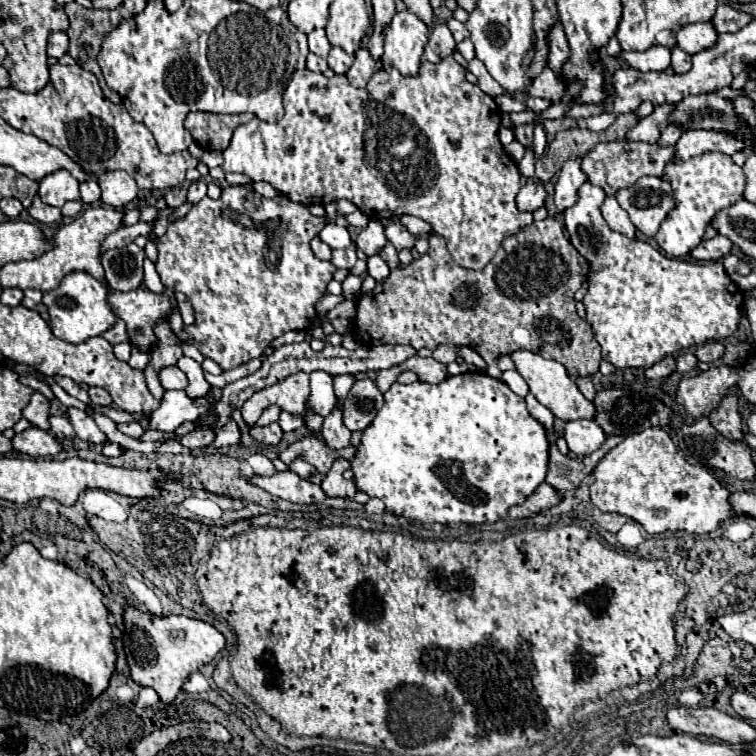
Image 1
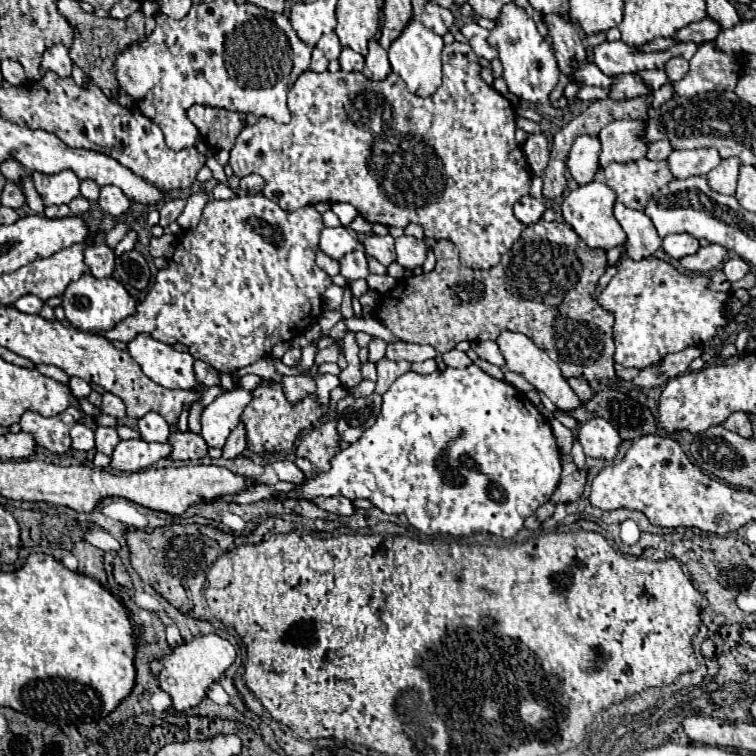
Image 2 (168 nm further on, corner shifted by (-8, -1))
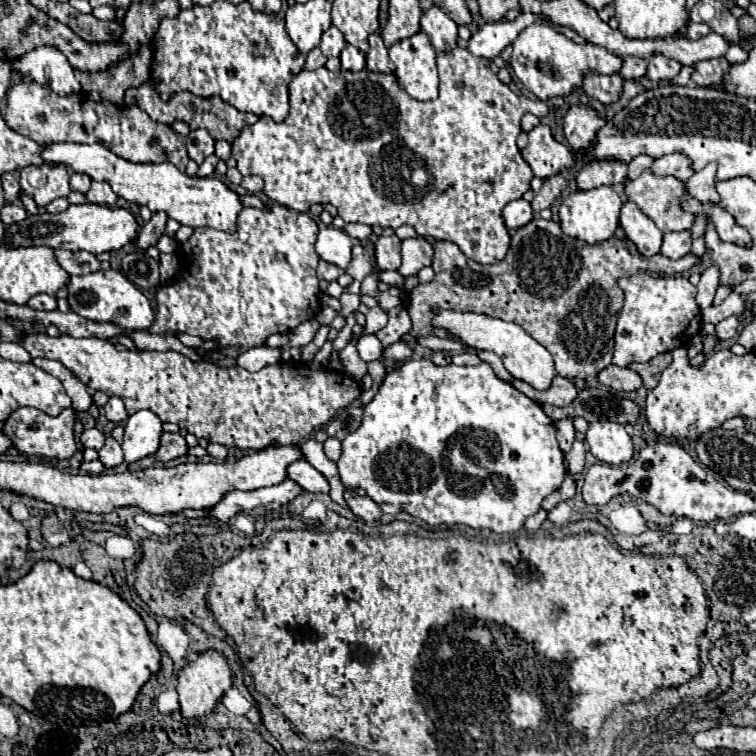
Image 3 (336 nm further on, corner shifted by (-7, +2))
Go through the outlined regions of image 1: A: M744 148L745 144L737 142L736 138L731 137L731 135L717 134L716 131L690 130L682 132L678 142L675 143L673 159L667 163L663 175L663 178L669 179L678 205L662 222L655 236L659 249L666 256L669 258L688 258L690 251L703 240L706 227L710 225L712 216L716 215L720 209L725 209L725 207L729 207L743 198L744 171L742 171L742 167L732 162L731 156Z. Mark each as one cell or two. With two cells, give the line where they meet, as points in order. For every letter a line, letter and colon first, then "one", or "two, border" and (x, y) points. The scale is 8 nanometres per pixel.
A: two, border (730, 156), (713, 151), (692, 156), (685, 161), (673, 159)

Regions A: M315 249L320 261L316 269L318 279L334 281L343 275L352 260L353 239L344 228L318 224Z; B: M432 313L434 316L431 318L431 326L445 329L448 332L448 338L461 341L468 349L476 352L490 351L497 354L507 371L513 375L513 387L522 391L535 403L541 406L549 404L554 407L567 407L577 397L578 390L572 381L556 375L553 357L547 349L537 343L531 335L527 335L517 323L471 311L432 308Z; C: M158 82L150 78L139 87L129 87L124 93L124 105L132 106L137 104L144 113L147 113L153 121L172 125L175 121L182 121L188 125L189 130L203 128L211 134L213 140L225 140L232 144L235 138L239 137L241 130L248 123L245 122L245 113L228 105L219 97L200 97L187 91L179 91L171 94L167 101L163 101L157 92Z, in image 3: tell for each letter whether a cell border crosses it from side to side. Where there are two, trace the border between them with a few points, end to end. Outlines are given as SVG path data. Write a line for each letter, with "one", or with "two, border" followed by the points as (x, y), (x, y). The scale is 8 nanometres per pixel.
A: two, border (320, 260), (334, 264), (343, 272)
B: two, border (555, 374), (544, 389), (537, 389), (524, 380), (514, 379)
C: one

